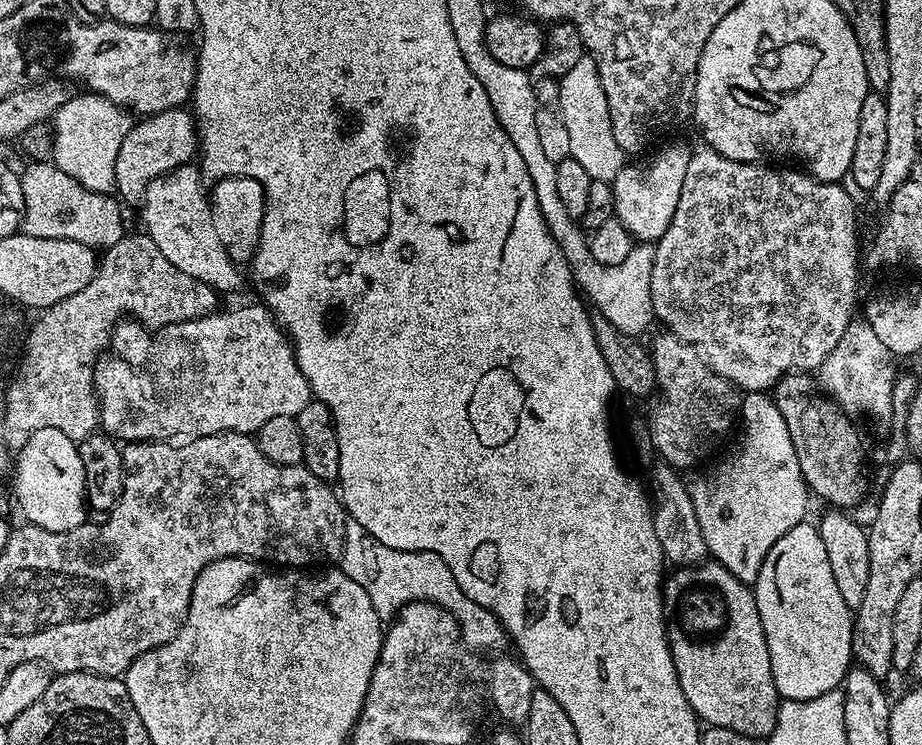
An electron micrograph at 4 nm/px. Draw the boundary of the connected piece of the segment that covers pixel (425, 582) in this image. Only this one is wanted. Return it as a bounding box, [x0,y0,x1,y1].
[363,551,511,654]

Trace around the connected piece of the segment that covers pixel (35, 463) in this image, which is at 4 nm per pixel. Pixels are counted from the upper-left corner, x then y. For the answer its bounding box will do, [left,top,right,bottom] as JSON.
[12,429,87,533]

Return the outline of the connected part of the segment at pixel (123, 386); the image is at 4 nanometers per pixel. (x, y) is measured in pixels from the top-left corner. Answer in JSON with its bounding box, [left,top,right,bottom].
[92,303,313,442]

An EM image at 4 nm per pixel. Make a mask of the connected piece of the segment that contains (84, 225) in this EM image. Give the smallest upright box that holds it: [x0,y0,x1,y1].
[20,161,126,250]

